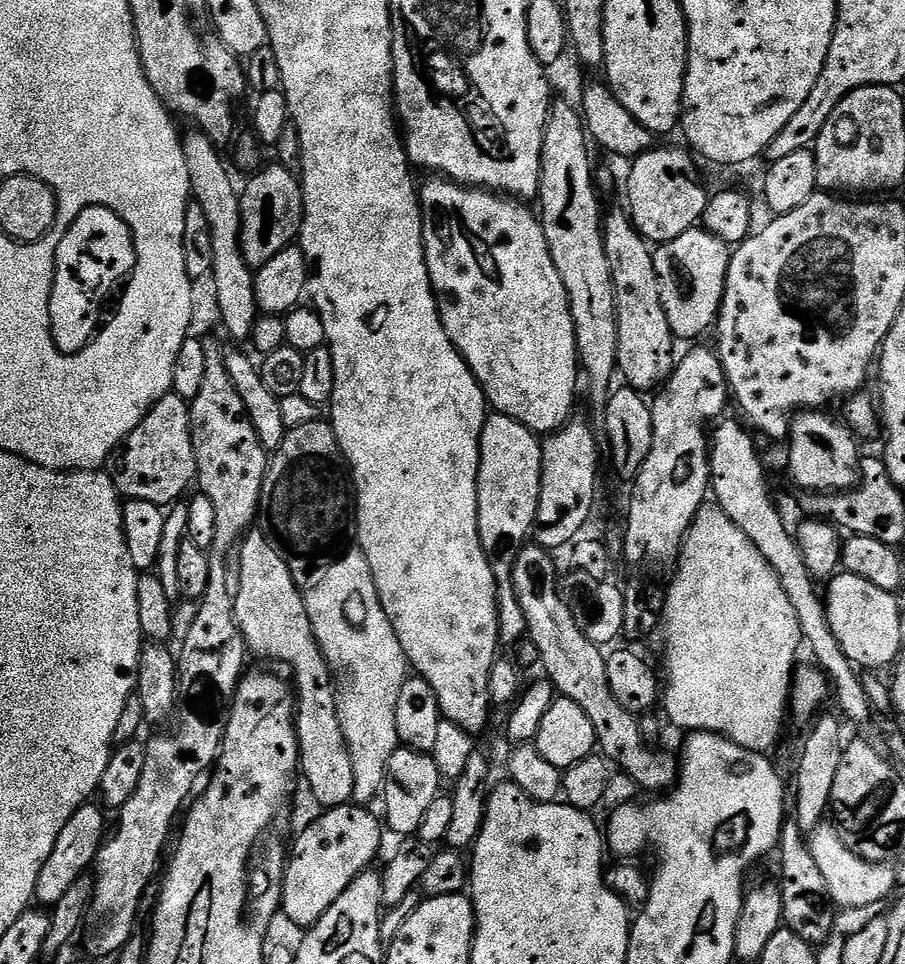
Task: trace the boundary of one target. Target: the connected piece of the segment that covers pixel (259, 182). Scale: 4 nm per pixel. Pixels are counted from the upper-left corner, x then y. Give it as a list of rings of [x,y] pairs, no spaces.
[[[272,162],[272,165],[261,167],[255,173],[256,176],[244,190],[239,193],[241,204],[241,252],[245,256],[245,262],[253,270],[266,266],[274,254],[278,254],[283,248],[297,243],[300,227],[304,221],[304,185],[297,173],[283,168],[279,162]]]

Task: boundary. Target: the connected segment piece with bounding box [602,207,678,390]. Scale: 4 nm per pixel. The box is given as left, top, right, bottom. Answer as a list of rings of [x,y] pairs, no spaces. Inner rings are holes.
[[[623,207],[621,208],[614,209],[609,216],[607,213],[602,220],[604,249],[606,250],[606,258],[610,262],[610,274],[616,295],[616,325],[618,326],[616,366],[619,375],[628,379],[625,380],[627,387],[637,390],[656,387],[659,389],[671,376],[673,368],[678,363],[678,356],[677,353],[672,353],[674,337],[670,330],[670,322],[666,322],[666,310],[662,306],[662,294],[658,286],[658,270],[654,266],[653,245],[645,240],[643,234],[638,231],[632,222],[631,215]]]

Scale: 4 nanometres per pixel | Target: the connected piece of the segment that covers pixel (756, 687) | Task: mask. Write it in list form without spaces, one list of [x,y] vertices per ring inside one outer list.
[[[705,506],[705,507],[703,507],[703,508],[701,508],[701,509],[700,509],[700,511],[699,511],[699,512],[697,512],[697,513],[696,513],[696,519],[695,519],[695,520],[693,520],[693,521],[692,521],[692,526],[691,526],[691,528],[689,528],[689,529],[688,529],[688,534],[687,534],[687,536],[685,536],[685,537],[684,537],[684,539],[683,539],[683,541],[682,541],[682,547],[681,547],[681,550],[680,550],[680,554],[679,554],[679,557],[678,557],[678,563],[677,563],[677,564],[676,564],[676,565],[675,565],[675,568],[676,568],[676,577],[674,577],[674,578],[673,578],[673,580],[672,580],[672,585],[670,585],[670,586],[669,586],[669,588],[668,588],[668,601],[666,601],[666,602],[665,602],[665,604],[662,604],[662,632],[663,632],[663,628],[664,628],[664,668],[665,668],[665,670],[666,670],[666,671],[668,671],[668,685],[666,685],[666,683],[665,683],[665,684],[664,684],[664,685],[663,685],[663,688],[662,688],[662,708],[665,708],[665,710],[666,710],[666,711],[668,711],[668,716],[669,716],[669,718],[670,718],[670,719],[672,719],[672,720],[673,720],[673,722],[674,722],[674,723],[676,723],[676,724],[677,724],[677,726],[678,726],[678,727],[680,727],[680,728],[688,728],[688,729],[687,729],[687,731],[688,731],[688,732],[689,732],[689,733],[693,733],[693,732],[717,732],[717,734],[719,734],[719,735],[720,735],[720,736],[725,736],[725,738],[726,738],[726,739],[728,739],[728,740],[732,740],[732,741],[733,741],[733,742],[735,742],[735,744],[737,744],[737,745],[738,745],[738,746],[742,746],[742,747],[743,747],[743,748],[745,748],[745,749],[746,749],[746,750],[750,750],[750,751],[751,751],[751,752],[763,752],[763,753],[765,753],[765,754],[768,754],[768,753],[771,753],[771,751],[770,751],[770,750],[771,750],[771,748],[772,748],[772,747],[774,747],[774,746],[775,746],[775,744],[776,744],[776,739],[778,739],[778,738],[779,738],[779,736],[780,736],[780,730],[781,730],[781,729],[782,729],[782,728],[783,728],[783,726],[784,726],[784,712],[785,712],[785,716],[786,716],[786,711],[787,711],[787,710],[788,710],[788,709],[789,709],[789,706],[790,706],[790,693],[791,693],[791,690],[792,690],[792,677],[793,677],[793,675],[794,675],[794,669],[795,669],[795,668],[796,668],[796,667],[797,667],[797,664],[798,664],[798,659],[797,659],[797,660],[796,660],[796,651],[798,651],[798,650],[799,650],[799,648],[802,648],[802,637],[801,637],[801,634],[800,634],[800,623],[799,623],[799,622],[798,622],[798,614],[794,614],[794,606],[790,606],[790,598],[786,598],[786,590],[782,590],[782,582],[778,582],[778,574],[774,574],[774,570],[773,570],[773,569],[772,569],[772,567],[771,567],[771,566],[770,566],[770,562],[766,562],[766,558],[762,558],[762,550],[758,550],[758,546],[754,546],[754,542],[750,542],[750,538],[746,538],[746,534],[742,534],[742,530],[738,530],[738,526],[734,526],[734,522],[733,522],[733,521],[732,521],[732,520],[731,520],[731,519],[730,519],[730,518],[726,518],[726,514],[725,514],[725,513],[724,513],[724,511],[723,511],[723,510],[722,510],[722,509],[720,509],[720,508],[717,508],[717,507],[715,507],[715,506]]]

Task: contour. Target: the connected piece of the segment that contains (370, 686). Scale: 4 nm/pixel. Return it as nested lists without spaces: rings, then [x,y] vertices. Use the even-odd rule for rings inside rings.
[[[345,551],[337,564],[331,564],[329,568],[325,568],[317,580],[320,581],[312,589],[304,592],[304,605],[316,635],[316,641],[320,643],[320,649],[324,651],[324,657],[339,675],[340,672],[344,675],[344,685],[342,683],[339,685],[336,705],[342,734],[350,750],[350,762],[354,762],[352,800],[357,805],[364,806],[369,803],[367,800],[372,800],[375,796],[377,799],[381,795],[390,754],[394,754],[394,750],[401,747],[394,722],[394,710],[398,706],[398,694],[405,680],[409,679],[410,665],[402,650],[402,642],[398,642],[398,634],[394,634],[394,626],[390,626],[390,618],[386,618],[386,610],[382,610],[378,590],[370,574],[370,562],[366,562],[363,552]]]

